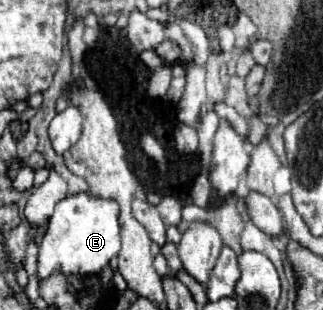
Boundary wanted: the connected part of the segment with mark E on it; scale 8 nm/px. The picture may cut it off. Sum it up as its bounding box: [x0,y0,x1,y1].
[38,192,122,288]

